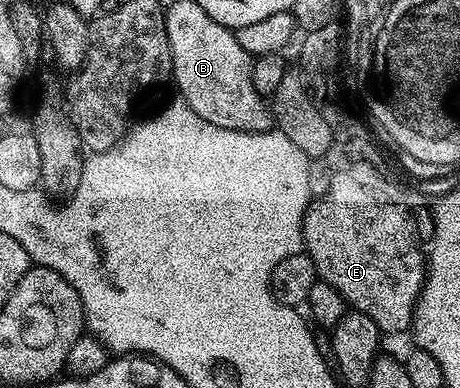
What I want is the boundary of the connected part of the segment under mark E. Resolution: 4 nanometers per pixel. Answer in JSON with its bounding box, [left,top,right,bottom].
[302,168,427,335]

